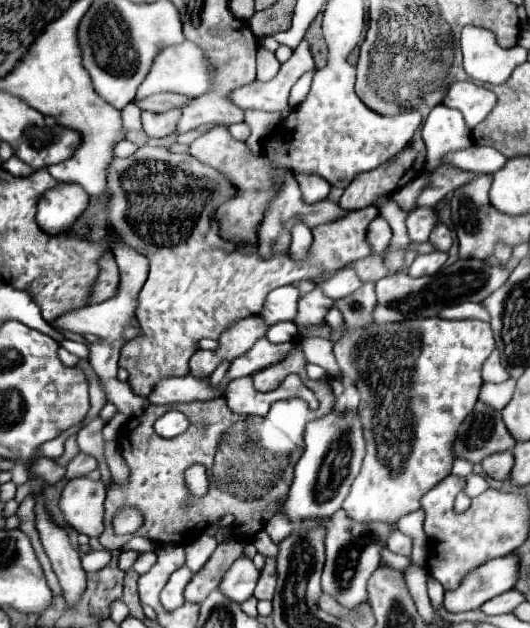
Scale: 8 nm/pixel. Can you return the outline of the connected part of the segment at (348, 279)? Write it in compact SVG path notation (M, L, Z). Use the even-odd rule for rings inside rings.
M347 268L347 270L341 270L335 278L331 278L329 282L323 282L319 284L319 288L325 292L325 296L333 298L333 300L339 300L339 298L345 298L349 294L353 294L357 288L361 288L361 278L357 276L357 272L353 268Z

